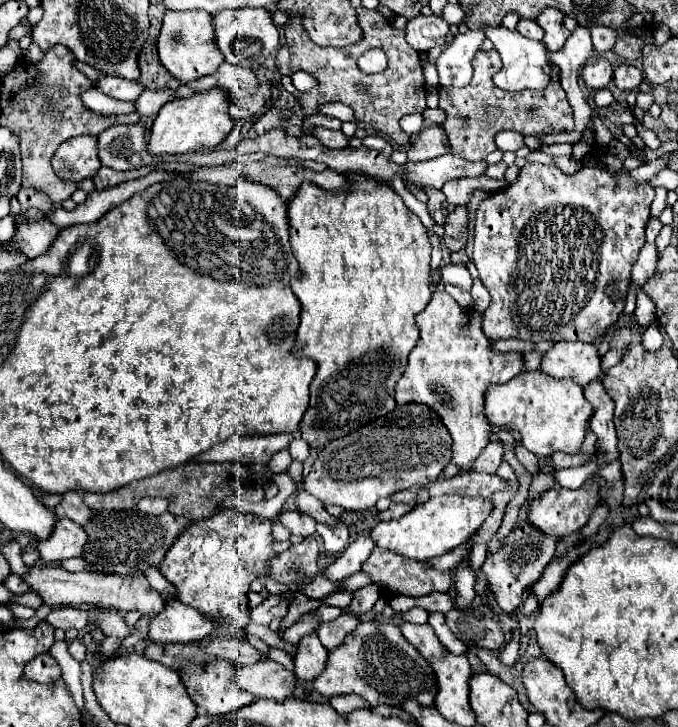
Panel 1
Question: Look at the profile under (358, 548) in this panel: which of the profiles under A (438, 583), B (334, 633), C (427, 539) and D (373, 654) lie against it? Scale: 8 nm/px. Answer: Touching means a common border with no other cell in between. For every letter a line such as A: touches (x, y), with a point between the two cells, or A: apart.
A: touches (368, 556)
B: apart
C: touches (371, 537)
D: apart

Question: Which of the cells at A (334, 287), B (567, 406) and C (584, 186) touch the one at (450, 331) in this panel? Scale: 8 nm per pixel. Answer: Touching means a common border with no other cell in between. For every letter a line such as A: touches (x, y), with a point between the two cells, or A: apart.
A: touches (413, 347)
B: touches (487, 391)
C: touches (482, 328)

